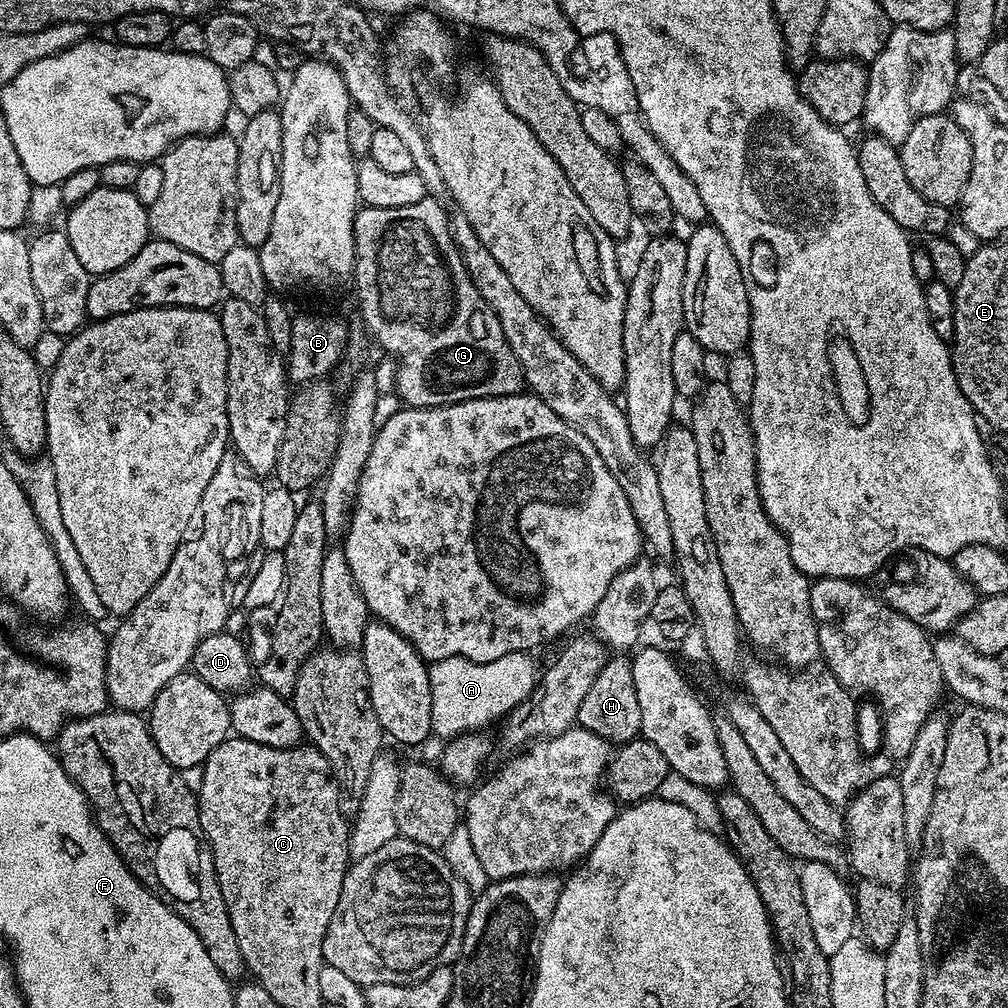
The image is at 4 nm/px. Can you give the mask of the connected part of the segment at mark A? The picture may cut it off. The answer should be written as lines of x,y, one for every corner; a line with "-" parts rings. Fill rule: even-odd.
527,652
506,654
494,662
474,662
461,656
435,661
428,669
432,695
432,731
447,742
486,728
491,720
507,717
536,688
538,668

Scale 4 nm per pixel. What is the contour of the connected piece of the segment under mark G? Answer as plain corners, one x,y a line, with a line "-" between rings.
427,195
422,198
422,202
414,202
414,206
398,206
397,208
369,208
364,206
357,211
356,221
354,222
354,238
356,239
356,271
354,273
354,285
356,284
356,300
360,303
358,315
360,315
364,320
369,337
371,337
375,343
377,340
377,342
389,352
385,353
387,353
387,355
398,365
398,369
396,371
395,391
397,393
400,392
401,398
404,399
403,403
409,408
437,408
438,406
446,406
447,404
457,404
458,402
466,402
467,400
486,398
487,396
515,396
525,387
524,372
520,368
518,358
514,358
514,350
510,350
508,339
506,338
506,334
502,332
502,326
494,314
494,310
482,298
482,294
478,290
478,286
474,286
474,282
470,278
470,274
464,265
464,260
460,257
460,252
456,249
456,243
452,237
452,226
450,223
449,213
447,211
444,213
444,208
440,205
440,203
441,201
437,199
437,197

